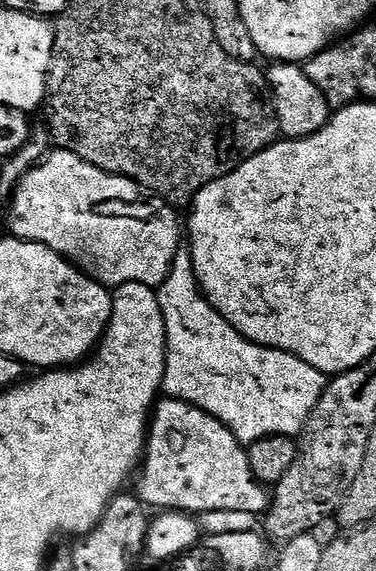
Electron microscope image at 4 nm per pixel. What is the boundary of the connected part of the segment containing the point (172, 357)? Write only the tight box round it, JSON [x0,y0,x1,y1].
[157,252,327,444]

